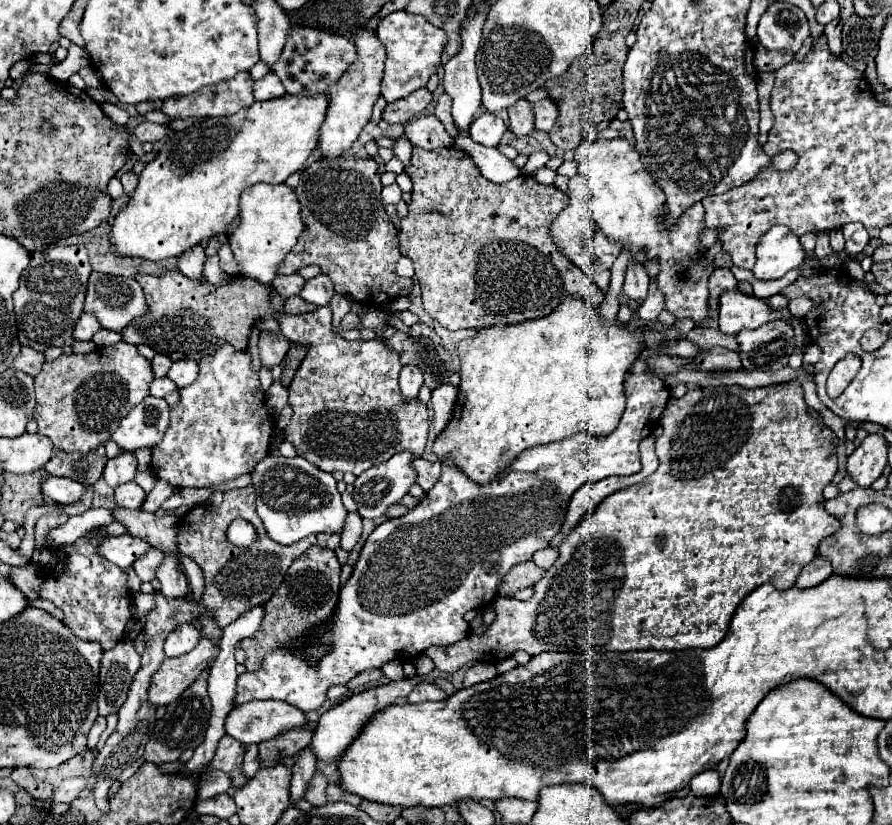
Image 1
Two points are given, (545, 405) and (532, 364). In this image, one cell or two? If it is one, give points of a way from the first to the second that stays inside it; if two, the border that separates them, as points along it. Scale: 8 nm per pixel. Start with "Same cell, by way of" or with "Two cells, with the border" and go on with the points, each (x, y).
Same cell, by way of (542, 385)

